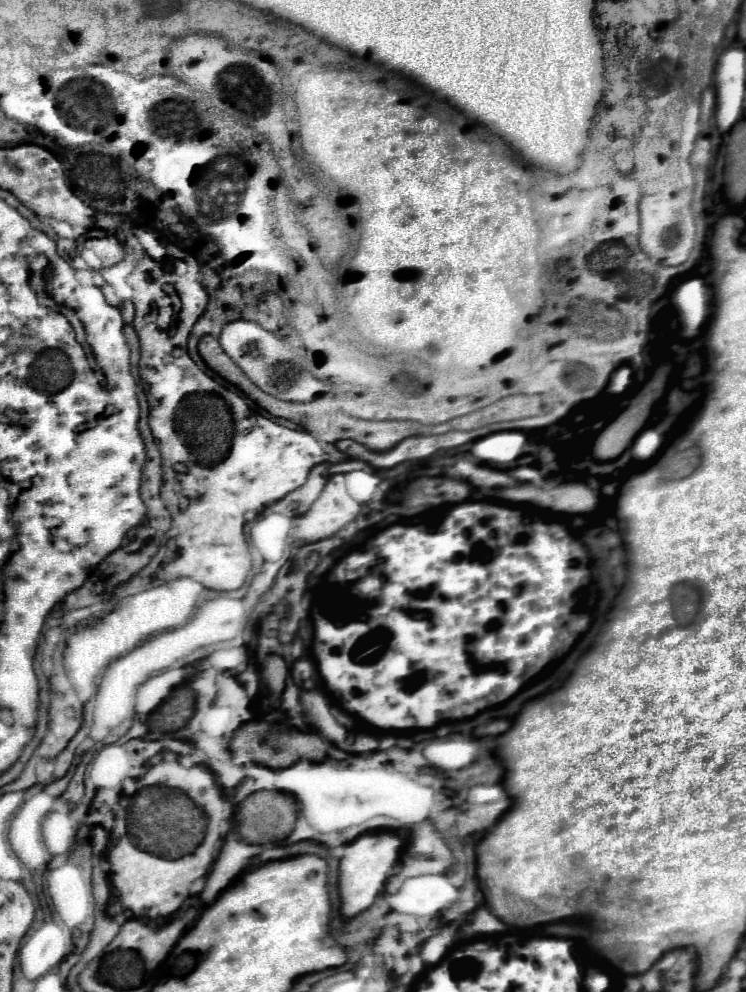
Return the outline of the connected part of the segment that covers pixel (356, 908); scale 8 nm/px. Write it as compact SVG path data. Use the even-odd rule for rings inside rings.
M374 831L360 835L356 841L346 845L344 857L340 859L338 867L338 895L340 895L340 915L344 921L356 917L364 909L368 909L376 897L380 895L390 869L398 861L400 849L404 847L404 837L398 837L388 831Z

